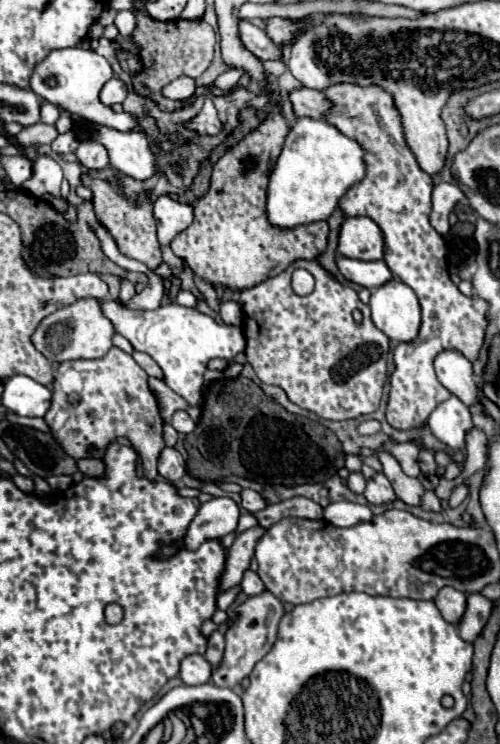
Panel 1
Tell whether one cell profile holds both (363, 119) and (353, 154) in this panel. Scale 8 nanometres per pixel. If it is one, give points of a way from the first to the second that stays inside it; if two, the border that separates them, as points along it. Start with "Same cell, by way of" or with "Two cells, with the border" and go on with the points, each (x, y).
Two cells, with the border (325, 119), (330, 124), (336, 126), (340, 132), (357, 140), (364, 149), (367, 170), (365, 178), (345, 193)

